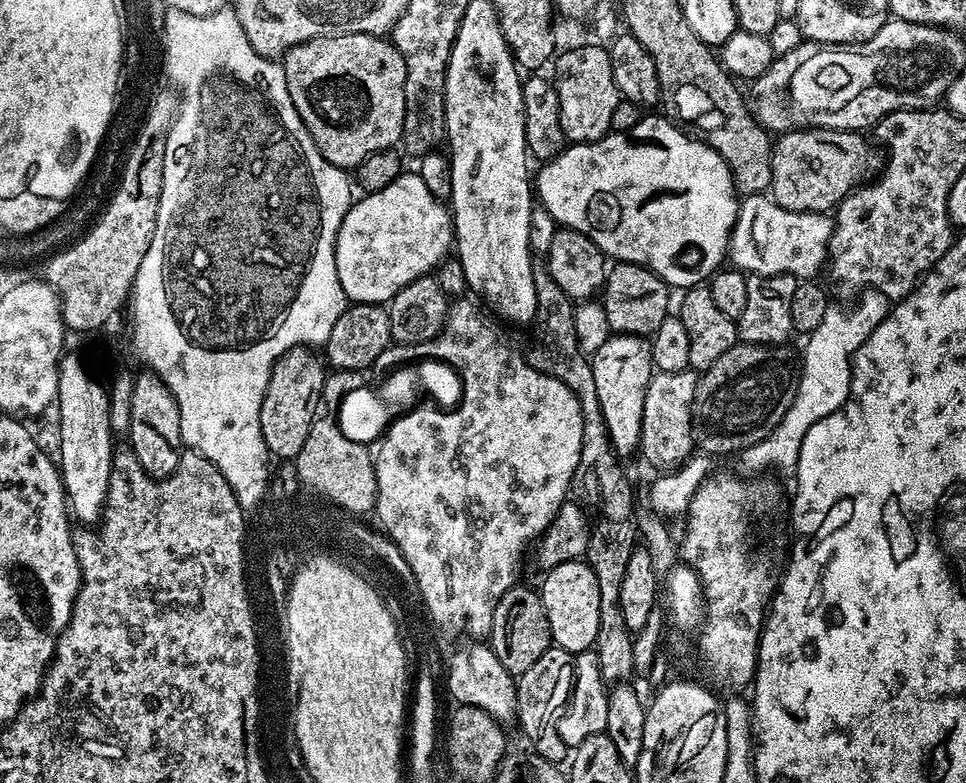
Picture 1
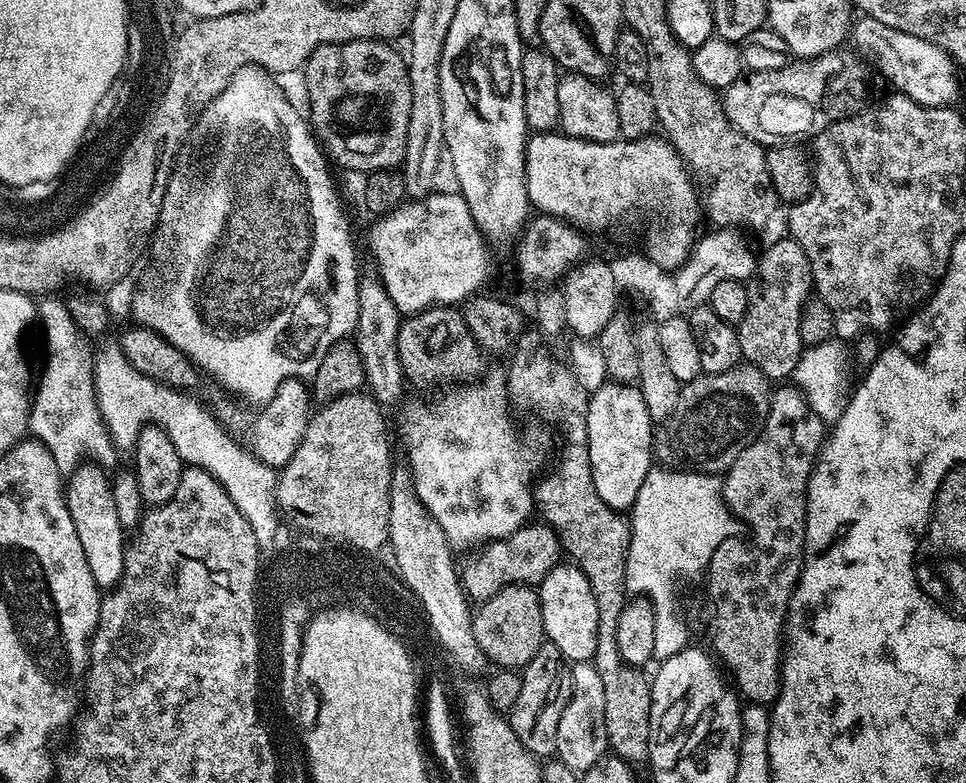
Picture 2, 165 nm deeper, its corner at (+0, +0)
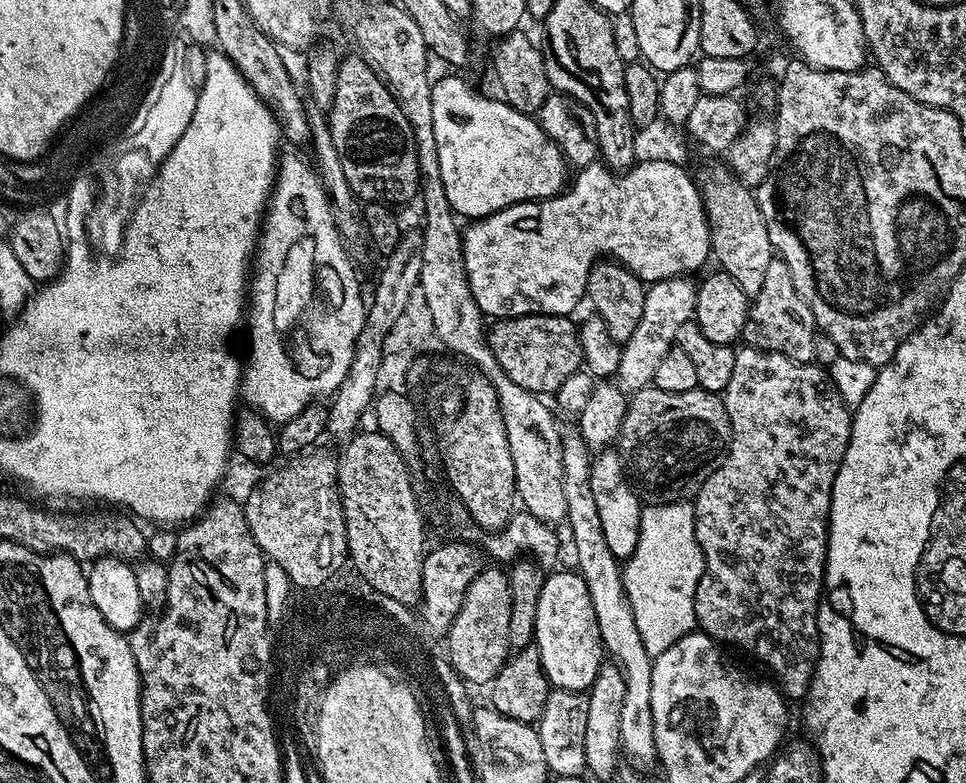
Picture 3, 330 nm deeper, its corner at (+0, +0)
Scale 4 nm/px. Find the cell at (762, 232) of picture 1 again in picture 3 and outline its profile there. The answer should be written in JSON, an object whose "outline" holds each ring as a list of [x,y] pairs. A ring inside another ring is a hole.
{"outline":[[[676,276],[673,280],[657,280],[644,293],[644,309],[642,310],[642,318],[638,322],[638,326],[634,330],[634,334],[629,338],[627,344],[621,347],[621,361],[618,362],[618,368],[614,373],[615,383],[621,392],[625,394],[638,394],[640,391],[652,384],[654,378],[654,370],[658,370],[658,362],[666,356],[676,343],[676,335],[678,334],[678,326],[682,326],[682,322],[693,319],[696,311],[696,290],[697,285],[691,284],[691,279],[684,276]]]}

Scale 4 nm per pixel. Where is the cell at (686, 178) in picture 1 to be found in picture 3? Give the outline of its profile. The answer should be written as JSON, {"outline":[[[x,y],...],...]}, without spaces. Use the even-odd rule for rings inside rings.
{"outline":[[[460,74],[452,75],[456,76],[444,76],[433,83],[430,106],[434,113],[434,142],[438,142],[442,186],[446,186],[448,204],[457,217],[489,216],[492,212],[508,208],[511,204],[520,204],[523,200],[548,200],[561,195],[570,176],[570,165],[558,146],[540,129],[539,119],[520,113],[503,99],[491,100],[475,92]]]}

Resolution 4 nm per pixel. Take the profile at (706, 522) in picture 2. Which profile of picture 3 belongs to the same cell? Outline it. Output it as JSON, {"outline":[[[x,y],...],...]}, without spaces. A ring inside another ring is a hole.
{"outline":[[[683,499],[671,502],[655,502],[649,506],[641,507],[640,510],[640,533],[638,534],[638,546],[634,550],[634,554],[623,561],[622,571],[624,574],[624,589],[626,590],[626,598],[630,602],[630,610],[634,610],[634,622],[638,626],[638,634],[642,634],[642,646],[646,646],[646,654],[652,657],[658,657],[666,650],[670,650],[670,646],[674,646],[674,642],[678,642],[678,638],[682,638],[686,634],[690,634],[696,627],[696,611],[694,610],[694,598],[696,591],[700,585],[700,580],[706,573],[704,570],[704,552],[700,548],[700,543],[696,537],[696,509],[691,503],[685,502]]]}

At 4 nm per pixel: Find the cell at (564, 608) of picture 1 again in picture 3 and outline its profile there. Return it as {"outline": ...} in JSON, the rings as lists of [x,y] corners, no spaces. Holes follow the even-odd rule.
{"outline":[[[569,570],[569,572],[556,572],[553,576],[545,575],[542,594],[538,598],[534,643],[552,688],[584,692],[592,687],[600,665],[605,663],[606,653],[598,630],[598,618],[594,618],[594,602],[590,602],[590,590],[586,590],[586,582],[580,577],[579,572]]]}

